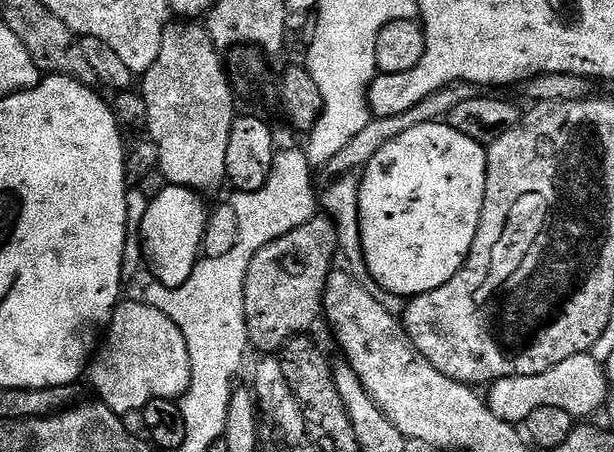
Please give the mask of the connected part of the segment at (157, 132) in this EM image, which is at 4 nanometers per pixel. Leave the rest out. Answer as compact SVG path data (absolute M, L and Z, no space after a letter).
M173 20L166 25L159 60L155 60L140 79L139 93L146 100L147 134L159 148L159 174L166 178L164 181L170 186L185 186L198 192L217 190L221 185L224 187L227 182L227 140L235 117L235 90L222 51L217 49L204 25L189 20Z

